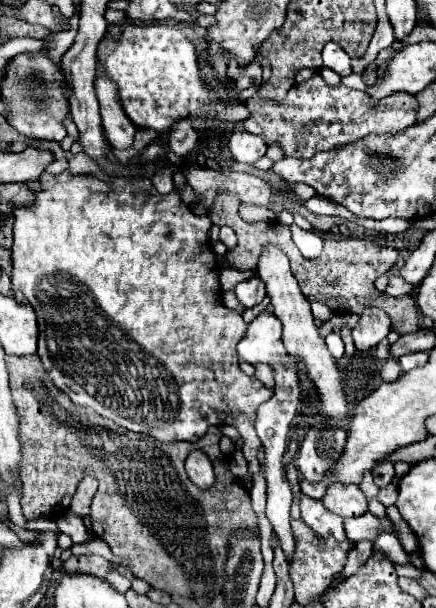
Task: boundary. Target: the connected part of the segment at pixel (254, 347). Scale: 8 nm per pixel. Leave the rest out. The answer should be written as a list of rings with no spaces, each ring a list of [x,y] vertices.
[[[260,312],[250,324],[244,338],[238,342],[238,356],[246,362],[266,362],[272,364],[282,356],[282,324],[270,312]]]

